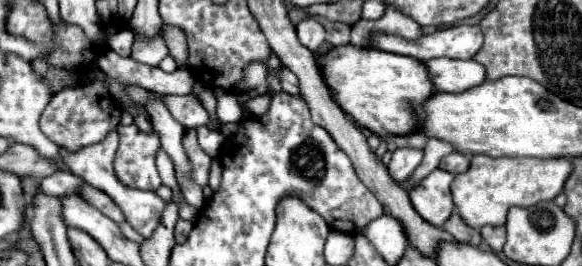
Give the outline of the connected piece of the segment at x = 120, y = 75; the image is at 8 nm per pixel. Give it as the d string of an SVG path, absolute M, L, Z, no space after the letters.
M105 50L97 58L97 64L103 72L120 83L141 86L159 94L189 94L195 84L195 78L189 74L189 70L177 68L175 72L165 74L159 68L139 64L133 58L121 58L111 50Z

